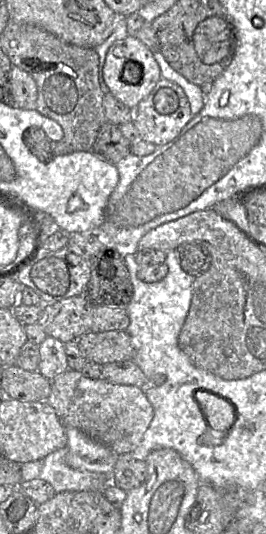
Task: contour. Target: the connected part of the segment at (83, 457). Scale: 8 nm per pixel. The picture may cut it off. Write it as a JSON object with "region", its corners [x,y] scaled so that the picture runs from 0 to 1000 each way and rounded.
{"region":[[[248,800],[256,848],[248,869],[289,880],[417,890],[447,850],[414,839],[357,828],[278,800]]]}

